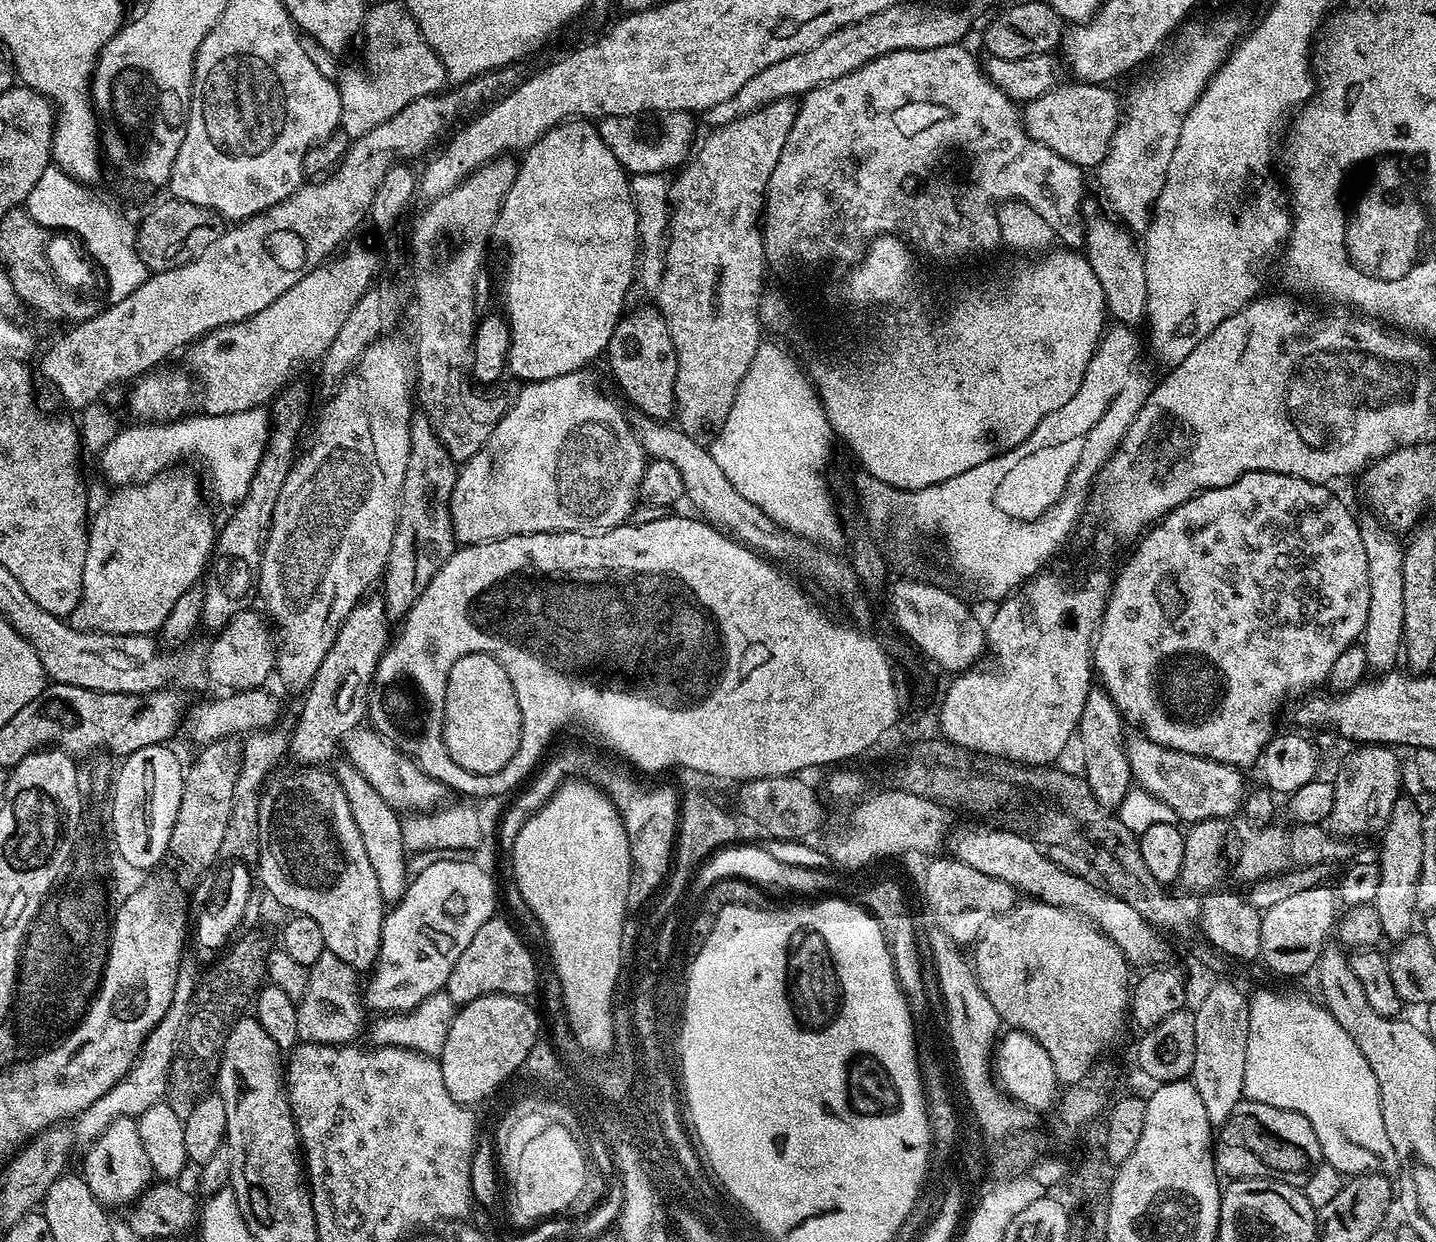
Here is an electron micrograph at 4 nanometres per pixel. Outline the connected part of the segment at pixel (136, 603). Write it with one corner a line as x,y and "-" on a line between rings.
157,474
143,482
117,487
109,495
106,506
95,509
88,525
82,596
70,617
72,627
83,632
109,632
119,636
159,633
178,598
201,583
214,556
217,525
212,525
210,513
200,512
200,484
194,477
164,478

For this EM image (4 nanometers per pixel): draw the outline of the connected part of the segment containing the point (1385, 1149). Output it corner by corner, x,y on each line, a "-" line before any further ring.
1261,987
1251,993
1248,1001
1248,1041
1246,1042
1246,1074
1244,1099
1294,1110
1314,1126
1322,1146
1323,1163
1345,1174
1361,1172
1391,1173
1397,1167
1394,1146
1386,1138
1382,1122
1378,1078
1370,1070
1370,1062
1362,1058
1362,1050
1354,1046
1354,1038
1334,1022
1323,1003
1311,1000
1300,992
1271,992

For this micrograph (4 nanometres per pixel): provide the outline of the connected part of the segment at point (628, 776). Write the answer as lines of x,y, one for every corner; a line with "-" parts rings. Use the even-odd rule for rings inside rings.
564,748
557,756
551,756
549,755
539,765
538,771
527,781
526,787
523,789
525,792
521,796
517,795
511,801
516,805
516,808
508,804
504,815
506,815
508,820
530,819
562,785
567,784
573,778
583,778
588,783
595,784
597,788
604,789
608,797
612,799
612,803
620,811
620,817
624,822
624,829
630,842
632,877
630,878
630,890
628,891
628,907
632,910
642,907
652,895
651,900
661,891
662,885
669,875
670,865
674,860
674,845
680,822
681,797
676,797
676,792
672,788
647,788
646,785
639,784
636,781
637,773
620,758
615,758
616,760
580,760
580,752
576,748

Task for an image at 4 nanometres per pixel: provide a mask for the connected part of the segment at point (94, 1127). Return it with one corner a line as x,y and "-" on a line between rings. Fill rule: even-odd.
188,966
181,967
178,982
174,986
174,998
170,1002
170,1010
166,1010
162,1022
158,1022
158,1026
154,1026
154,1030
150,1030
134,1066
116,1085
110,1090
106,1090
106,1094
102,1094
102,1098
98,1098
98,1102
94,1102
94,1106
81,1112
75,1119
74,1136
79,1143
81,1140
81,1145
87,1146
93,1140
98,1139
106,1130
106,1126
110,1126
110,1122
123,1116
138,1118
143,1112
150,1110
150,1106
161,1103
165,1099
170,1066
176,1057
176,1049
180,1046
180,1034
184,1031
184,1021
188,1019
197,983
198,972

